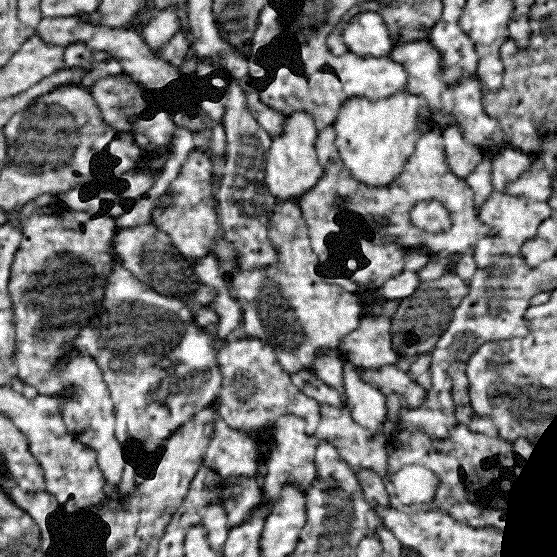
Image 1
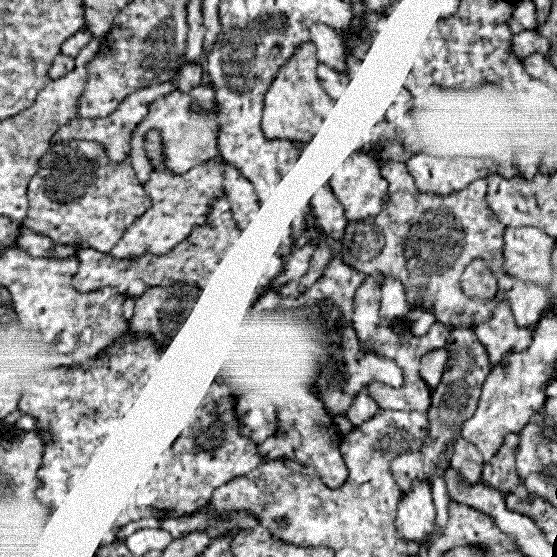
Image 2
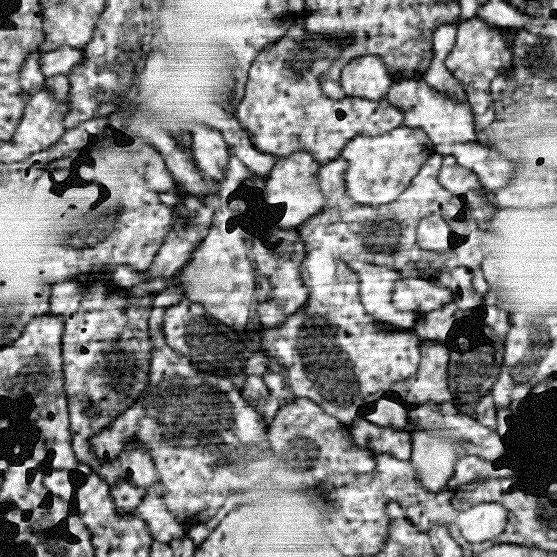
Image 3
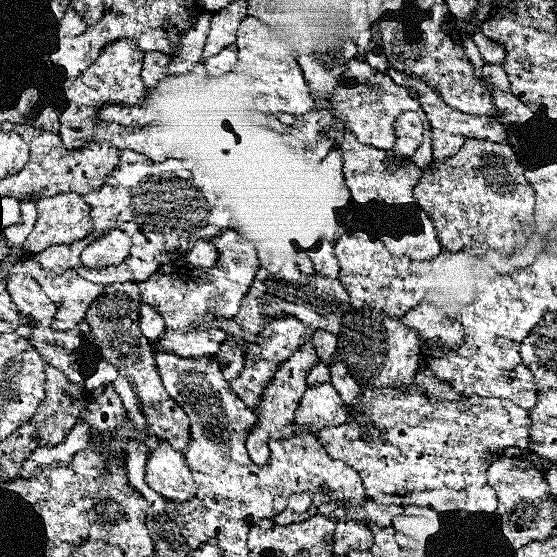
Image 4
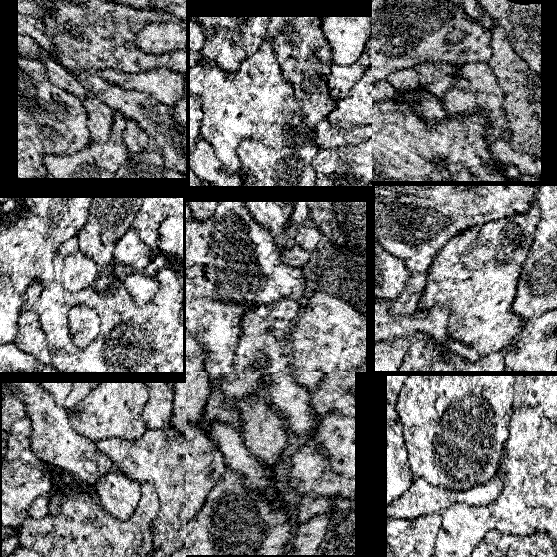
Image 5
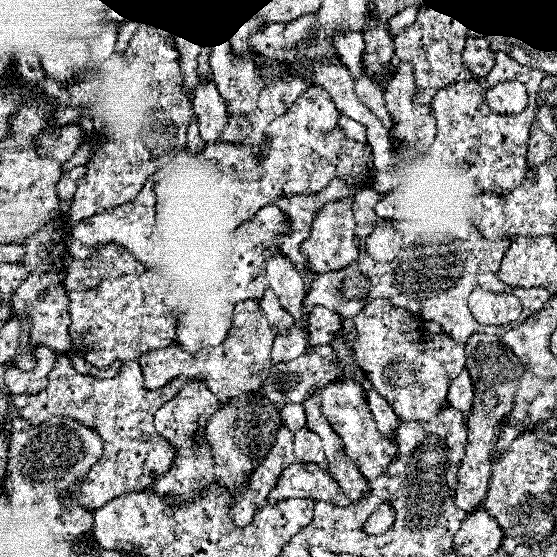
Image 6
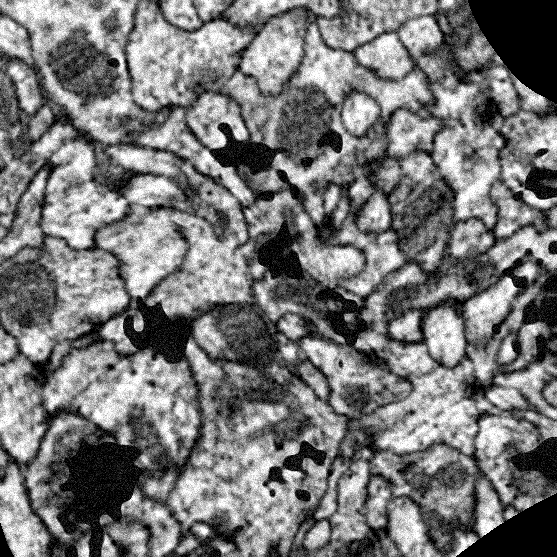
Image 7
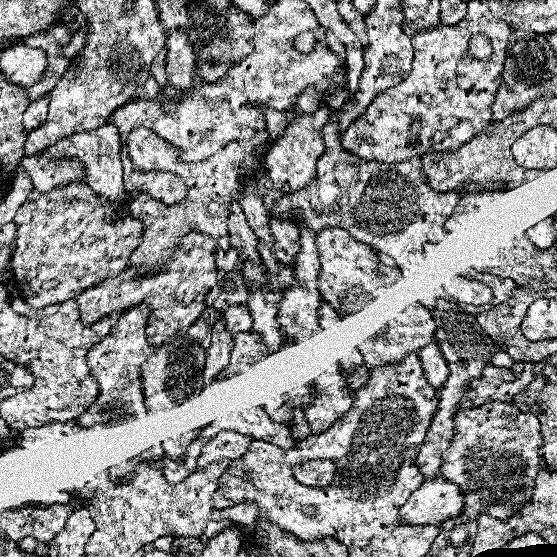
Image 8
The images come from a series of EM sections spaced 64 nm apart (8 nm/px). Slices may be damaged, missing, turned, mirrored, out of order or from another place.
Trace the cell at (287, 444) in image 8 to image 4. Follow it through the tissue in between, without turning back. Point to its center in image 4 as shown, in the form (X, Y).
(321, 405)

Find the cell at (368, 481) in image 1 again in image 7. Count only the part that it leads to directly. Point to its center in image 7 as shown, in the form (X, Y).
(505, 399)

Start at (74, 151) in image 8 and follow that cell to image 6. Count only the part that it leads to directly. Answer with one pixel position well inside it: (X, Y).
(133, 225)

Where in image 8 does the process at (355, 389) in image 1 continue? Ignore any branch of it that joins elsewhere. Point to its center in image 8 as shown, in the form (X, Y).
(434, 501)

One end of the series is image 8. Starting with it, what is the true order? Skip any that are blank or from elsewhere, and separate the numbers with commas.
8, 6, 4, 2, 7, 5, 3, 1

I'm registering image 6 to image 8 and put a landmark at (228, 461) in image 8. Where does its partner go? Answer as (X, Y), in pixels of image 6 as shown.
(292, 539)

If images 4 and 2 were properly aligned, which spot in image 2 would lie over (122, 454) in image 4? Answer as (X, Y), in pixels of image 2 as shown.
(453, 513)

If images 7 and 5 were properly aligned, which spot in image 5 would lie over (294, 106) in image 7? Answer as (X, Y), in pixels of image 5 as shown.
(124, 366)

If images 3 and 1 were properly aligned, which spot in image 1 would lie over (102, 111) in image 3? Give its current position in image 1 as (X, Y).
(104, 54)

